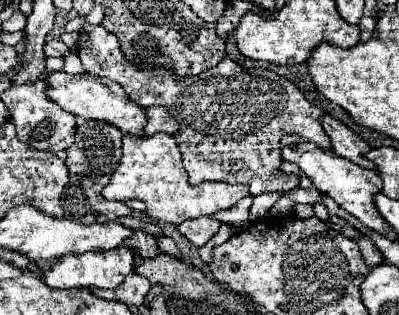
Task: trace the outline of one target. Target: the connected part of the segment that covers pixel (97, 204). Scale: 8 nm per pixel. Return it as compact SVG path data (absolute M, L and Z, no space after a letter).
M87 120L84 125L77 128L77 132L78 138L75 136L75 142L73 146L69 146L69 154L67 154L69 184L61 194L61 206L65 210L65 218L77 218L85 214L105 214L109 220L117 216L137 216L144 223L152 223L152 219L145 212L133 212L123 202L109 202L103 200L101 196L103 186L109 182L113 170L117 168L117 162L121 160L123 132L117 126L101 120Z

